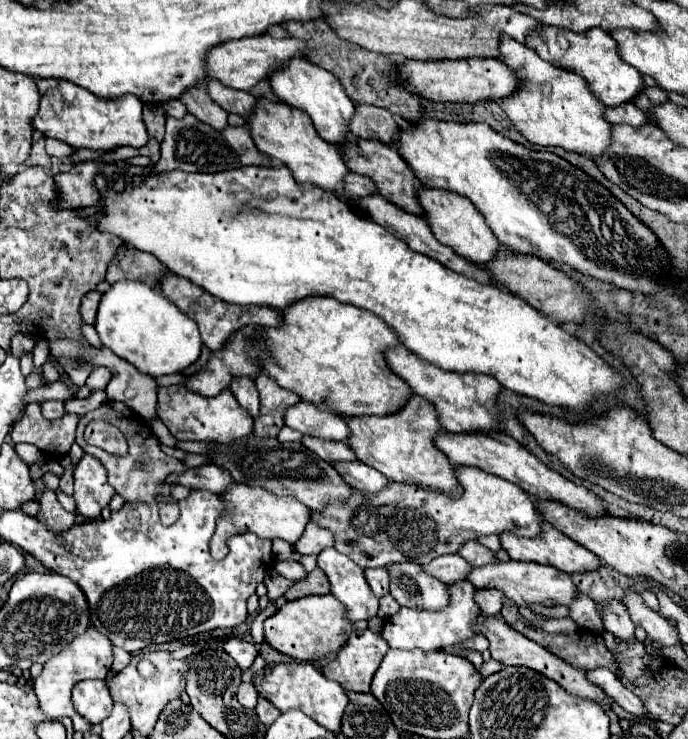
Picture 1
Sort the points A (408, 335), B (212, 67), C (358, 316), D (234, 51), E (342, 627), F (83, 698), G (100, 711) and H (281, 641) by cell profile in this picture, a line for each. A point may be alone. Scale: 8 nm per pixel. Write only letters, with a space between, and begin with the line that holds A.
A
B D
C
E H
F G

